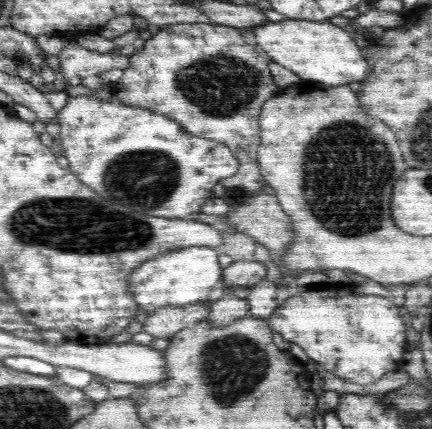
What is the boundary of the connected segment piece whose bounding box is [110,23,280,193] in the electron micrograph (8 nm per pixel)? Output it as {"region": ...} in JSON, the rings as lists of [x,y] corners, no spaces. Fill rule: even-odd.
{"region":[[[180,23],[168,25],[160,29],[154,36],[146,40],[142,52],[130,56],[130,66],[123,70],[122,77],[112,84],[111,94],[118,102],[134,108],[146,108],[168,116],[179,124],[183,132],[192,136],[201,136],[206,140],[214,140],[232,149],[239,160],[240,171],[228,178],[220,180],[225,188],[246,188],[251,193],[263,193],[266,182],[261,176],[257,162],[257,148],[261,143],[260,126],[256,124],[256,108],[260,108],[260,100],[270,98],[280,91],[268,72],[269,56],[260,47],[250,46],[249,38],[241,29],[215,23]]]}

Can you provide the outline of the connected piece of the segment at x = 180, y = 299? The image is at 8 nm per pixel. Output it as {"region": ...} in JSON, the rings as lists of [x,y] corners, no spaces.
{"region":[[[190,245],[160,253],[160,256],[145,260],[144,264],[129,272],[130,294],[134,294],[134,302],[139,310],[149,313],[168,306],[186,306],[202,302],[223,276],[220,257],[222,256],[218,249],[210,245]]]}

